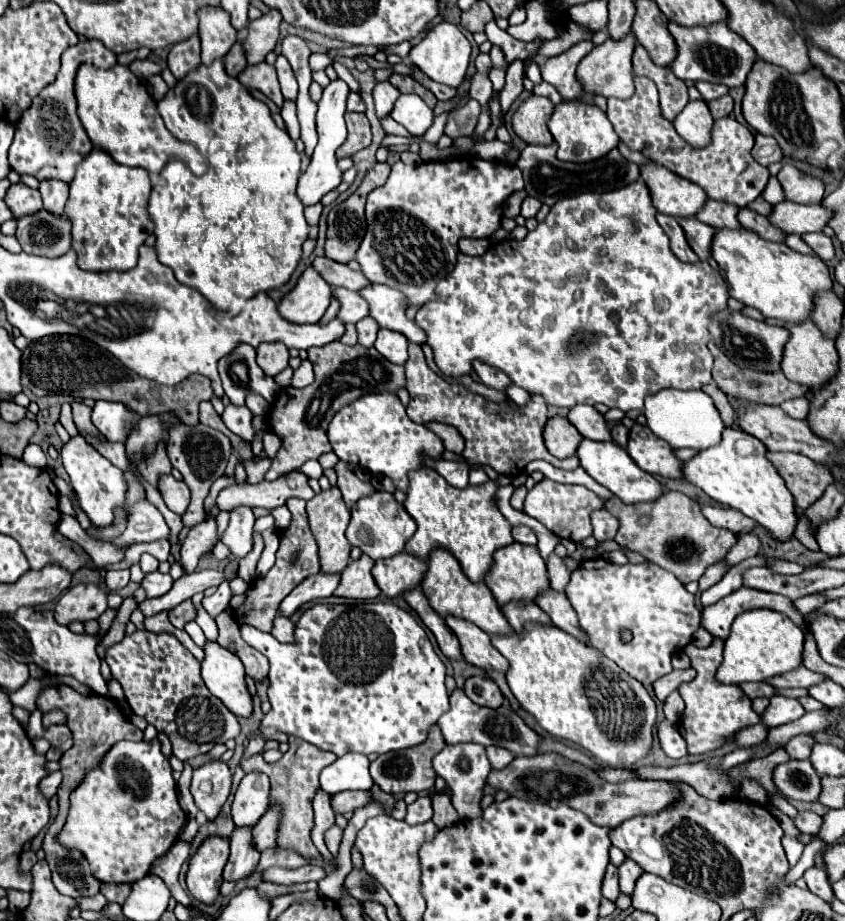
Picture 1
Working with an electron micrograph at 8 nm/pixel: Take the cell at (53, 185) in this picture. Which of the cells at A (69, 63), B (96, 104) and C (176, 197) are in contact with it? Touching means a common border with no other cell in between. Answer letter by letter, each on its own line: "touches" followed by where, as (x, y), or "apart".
A: touches (55, 178)
B: apart
C: apart

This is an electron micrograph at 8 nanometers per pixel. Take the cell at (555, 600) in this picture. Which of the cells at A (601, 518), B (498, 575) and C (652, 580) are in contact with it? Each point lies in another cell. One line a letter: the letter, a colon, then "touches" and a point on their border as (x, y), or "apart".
A: apart
B: touches (541, 593)
C: touches (577, 617)

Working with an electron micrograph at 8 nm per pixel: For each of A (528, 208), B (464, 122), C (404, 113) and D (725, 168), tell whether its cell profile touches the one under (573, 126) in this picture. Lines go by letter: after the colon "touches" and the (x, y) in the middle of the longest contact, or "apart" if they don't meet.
A: apart
B: apart
C: apart
D: touches (612, 126)

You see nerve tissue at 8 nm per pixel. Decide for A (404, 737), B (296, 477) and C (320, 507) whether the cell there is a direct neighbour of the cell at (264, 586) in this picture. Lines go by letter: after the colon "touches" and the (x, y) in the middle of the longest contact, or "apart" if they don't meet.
A: touches (255, 626)
B: touches (296, 497)
C: touches (313, 536)

